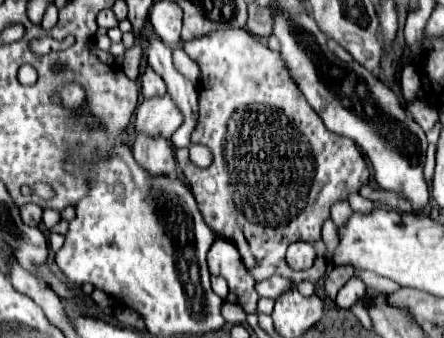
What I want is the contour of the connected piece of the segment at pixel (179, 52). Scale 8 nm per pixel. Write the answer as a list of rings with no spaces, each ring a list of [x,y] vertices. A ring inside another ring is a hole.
[[[176,46],[172,54],[174,54],[174,66],[178,68],[178,72],[180,72],[180,74],[184,74],[186,78],[190,78],[192,82],[198,82],[198,80],[200,80],[198,64],[196,64],[196,62],[192,62],[192,60],[186,56],[186,52],[182,50],[182,46]]]

